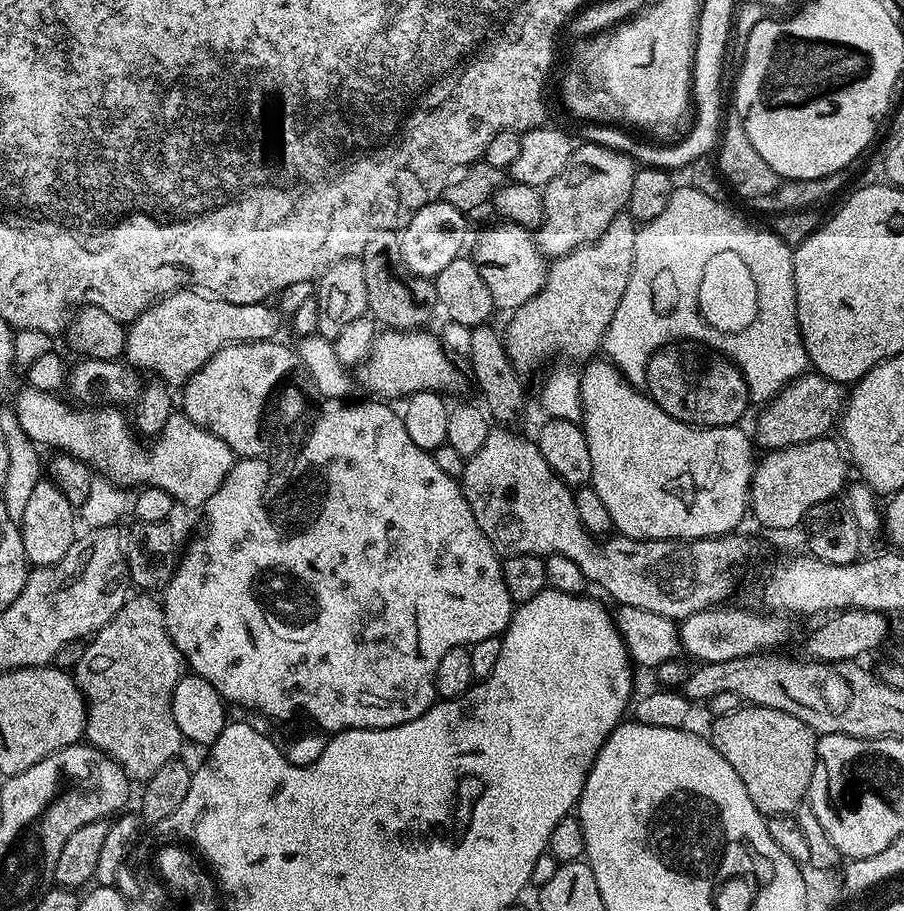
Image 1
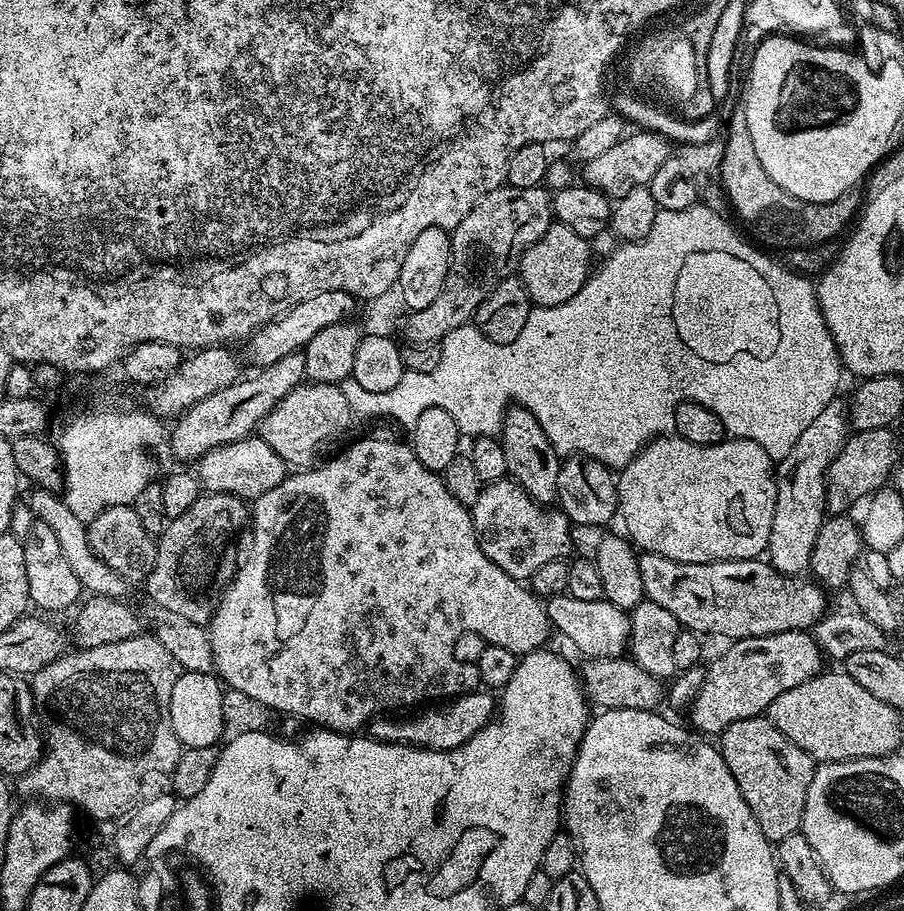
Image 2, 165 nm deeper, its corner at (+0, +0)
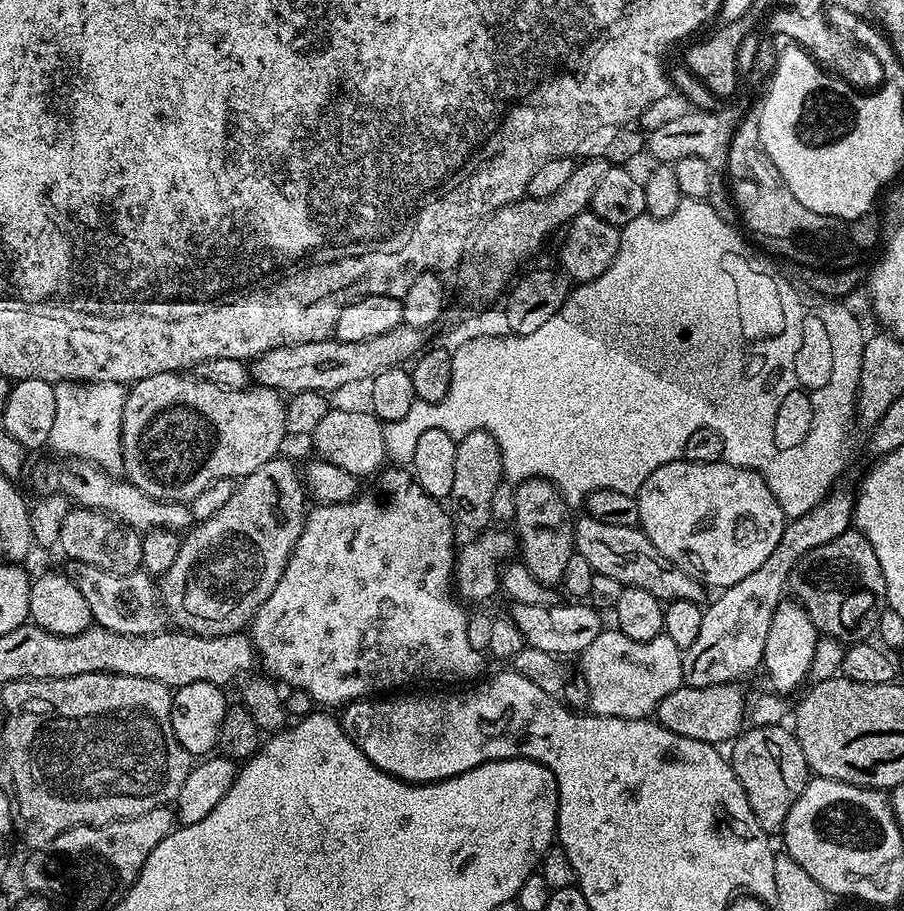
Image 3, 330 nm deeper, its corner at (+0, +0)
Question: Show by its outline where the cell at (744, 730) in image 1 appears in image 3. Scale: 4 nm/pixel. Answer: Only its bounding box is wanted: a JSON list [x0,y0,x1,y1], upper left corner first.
[730,724,810,834]

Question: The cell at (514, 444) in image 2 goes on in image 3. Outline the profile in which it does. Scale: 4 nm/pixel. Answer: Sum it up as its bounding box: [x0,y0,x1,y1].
[514,479,576,585]

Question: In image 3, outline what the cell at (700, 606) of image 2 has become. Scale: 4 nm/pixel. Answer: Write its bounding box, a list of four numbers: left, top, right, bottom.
[575,514,705,602]

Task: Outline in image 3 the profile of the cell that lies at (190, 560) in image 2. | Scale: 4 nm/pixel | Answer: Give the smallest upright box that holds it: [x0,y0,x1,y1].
[158,460,306,636]

